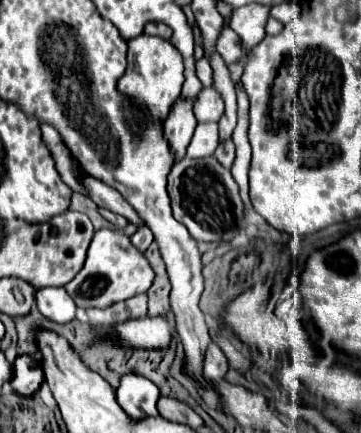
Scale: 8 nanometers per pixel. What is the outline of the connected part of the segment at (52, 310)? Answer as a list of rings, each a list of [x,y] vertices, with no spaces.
[[[45,287],[45,289],[39,289],[35,293],[35,301],[37,301],[37,307],[39,311],[57,321],[57,323],[67,323],[75,317],[75,311],[77,311],[77,305],[75,301],[69,297],[69,293],[63,289],[63,287]]]

